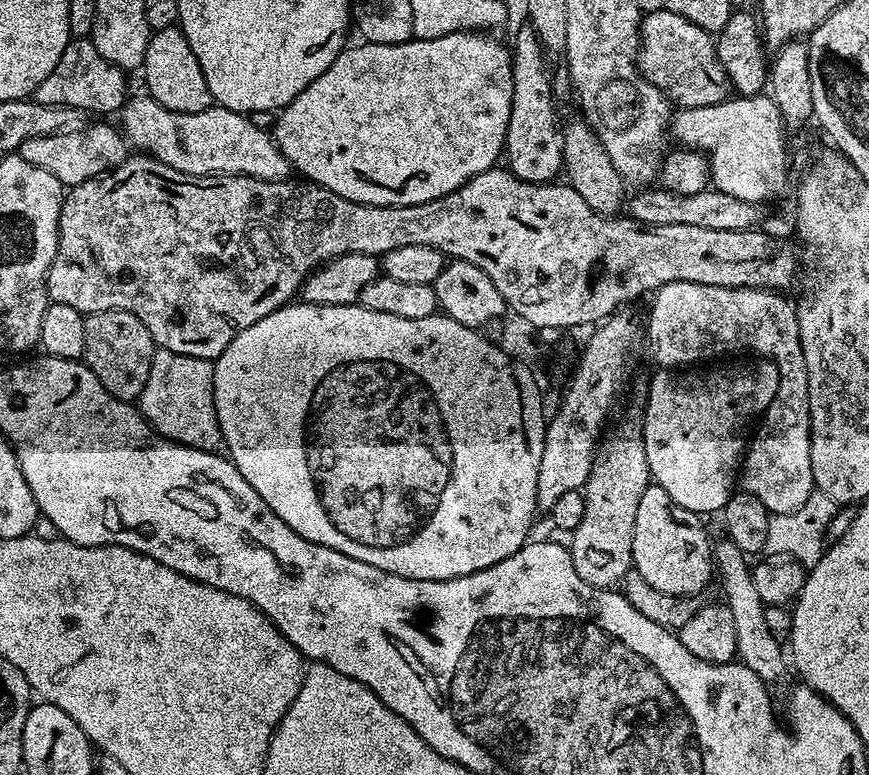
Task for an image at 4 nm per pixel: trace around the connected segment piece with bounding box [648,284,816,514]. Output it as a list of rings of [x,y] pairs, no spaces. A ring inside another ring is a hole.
[[[667,284],[656,289],[652,313],[648,316],[648,348],[664,370],[684,370],[712,362],[715,356],[727,352],[753,352],[756,358],[768,360],[778,370],[778,394],[764,412],[754,435],[747,441],[746,455],[738,473],[738,484],[743,491],[754,494],[771,513],[798,510],[816,487],[810,466],[810,402],[806,382],[806,364],[802,358],[802,344],[798,338],[798,322],[793,301],[780,297],[772,290],[759,288],[727,288],[701,284]]]

